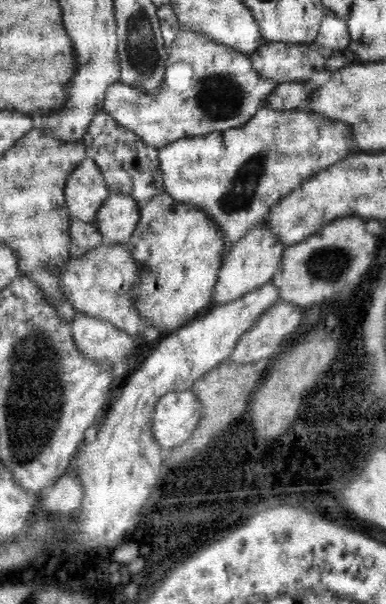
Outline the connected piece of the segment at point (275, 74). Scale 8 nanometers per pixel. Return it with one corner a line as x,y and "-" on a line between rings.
267,42
263,43
254,53
250,54
252,68
258,75
272,79
277,84
291,81
306,81
318,73
318,71
328,70
330,73
338,73
342,67
354,63
354,52
348,47
342,51
330,51
327,56
324,53
313,51
311,43
286,43
286,42

